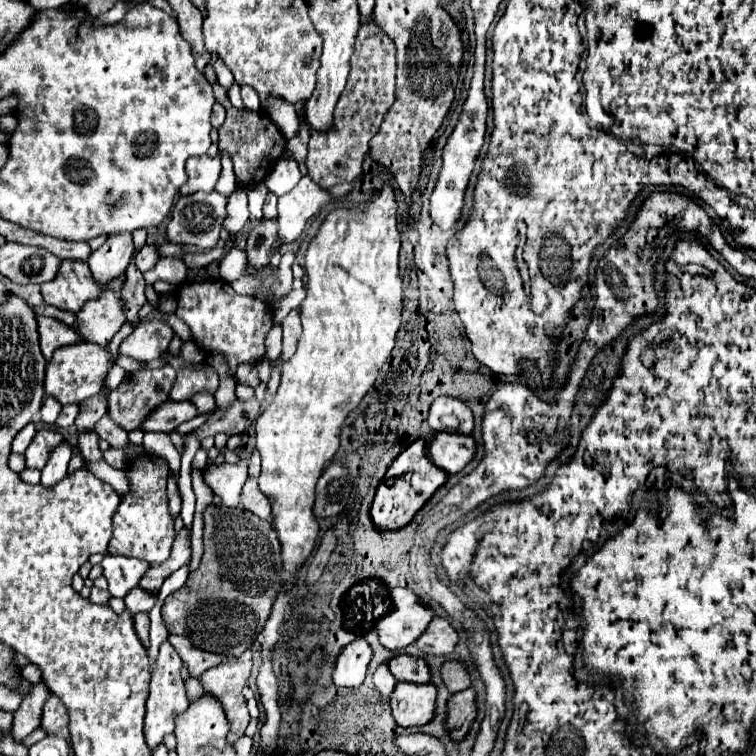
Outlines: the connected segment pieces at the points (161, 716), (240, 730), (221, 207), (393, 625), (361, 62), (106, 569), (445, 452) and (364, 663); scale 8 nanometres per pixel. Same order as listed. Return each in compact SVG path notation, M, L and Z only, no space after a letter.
M169 641L161 643L159 647L159 657L155 661L155 667L151 671L151 695L147 699L147 715L145 715L145 743L149 749L155 749L159 743L163 743L163 737L173 733L175 729L175 713L183 713L189 707L187 691L185 691L185 681L181 677L181 667L183 661L173 649Z
M227 661L223 665L211 667L201 675L203 689L209 691L213 697L217 697L227 713L229 719L229 735L227 741L235 743L239 737L243 737L245 727L249 723L249 711L243 697L243 687L247 685L251 673L251 663L243 661Z
M211 191L211 193L193 193L187 197L179 197L179 201L173 207L171 221L167 225L167 237L171 243L183 243L183 245L195 245L199 249L213 249L219 241L219 233L223 229L223 219L227 217L227 197Z
M391 589L393 609L377 623L379 641L385 649L403 649L419 639L431 619L433 609L427 609L411 589Z
M371 19L369 25L359 27L359 33L355 39L355 51L351 55L351 73L349 73L345 91L341 93L341 99L335 107L333 129L329 133L317 133L317 131L311 133L307 169L309 169L309 177L317 185L321 185L323 189L329 189L337 183L351 183L357 175L361 175L363 159L369 151L369 141L375 135L375 131L379 129L379 123L381 123L383 115L387 113L387 109L393 105L393 99L395 99L395 45Z
M105 555L101 561L103 575L109 583L109 593L113 597L125 599L127 591L131 591L143 573L147 571L147 563L141 559L129 559L129 557L115 557L115 555Z
M437 433L437 437L429 441L427 451L437 467L443 467L447 473L455 475L475 457L475 447L477 445L471 435Z
M359 637L353 643L349 643L339 659L335 661L335 671L333 671L333 683L337 687L359 687L365 681L367 667L373 659L373 649L371 645Z

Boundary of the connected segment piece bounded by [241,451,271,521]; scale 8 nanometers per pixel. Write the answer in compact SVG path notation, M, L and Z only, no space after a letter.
M253 451L253 455L251 455L249 461L251 461L249 463L249 479L245 481L243 491L241 491L241 505L243 505L243 509L251 511L253 515L271 521L271 503L259 491L259 485L257 485L257 477L259 477L259 453Z

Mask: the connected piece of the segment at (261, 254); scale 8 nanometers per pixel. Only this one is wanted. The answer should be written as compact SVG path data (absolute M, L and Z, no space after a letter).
M277 219L259 221L253 225L247 237L247 257L255 269L261 269L269 263L275 235L277 235Z

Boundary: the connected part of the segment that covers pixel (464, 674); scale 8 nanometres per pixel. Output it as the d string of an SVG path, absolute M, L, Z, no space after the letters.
M447 661L441 667L441 677L451 693L459 693L459 691L465 691L471 687L469 669L463 661Z

